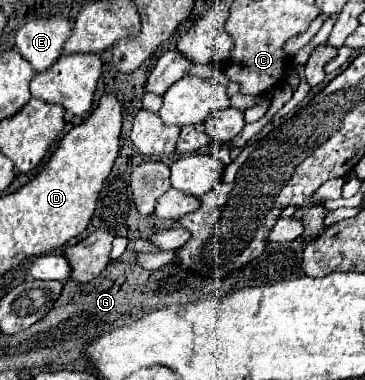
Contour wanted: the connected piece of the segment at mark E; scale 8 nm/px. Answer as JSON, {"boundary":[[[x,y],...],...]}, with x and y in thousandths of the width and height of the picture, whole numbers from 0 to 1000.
{"boundary":[[[170,42],[82,53],[44,84],[44,132],[99,189],[126,184],[170,142],[192,79],[192,58]]]}

